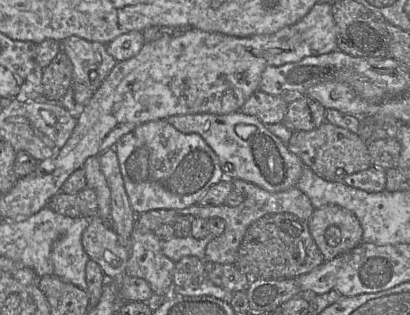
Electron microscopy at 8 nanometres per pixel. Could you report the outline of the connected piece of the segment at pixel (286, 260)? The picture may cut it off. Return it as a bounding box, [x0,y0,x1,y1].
[235,213,325,279]

